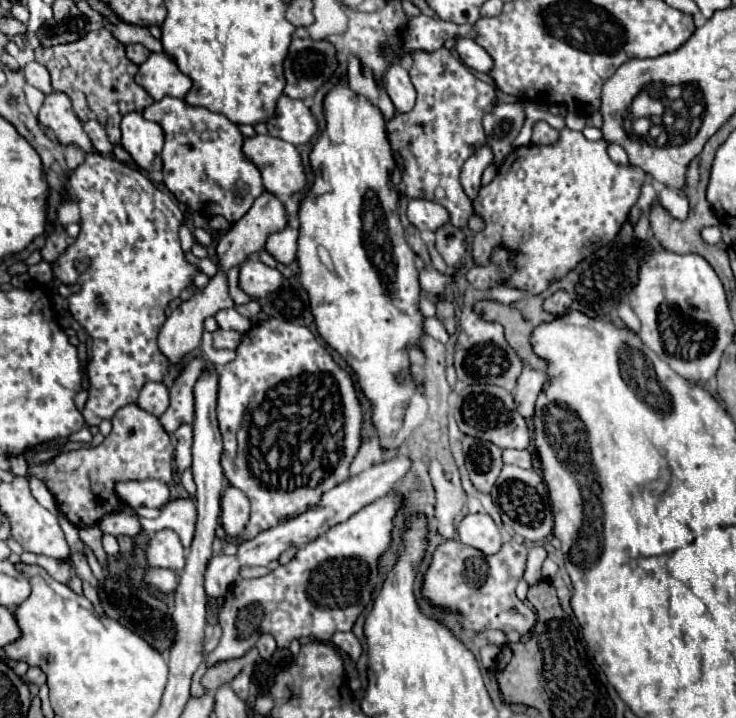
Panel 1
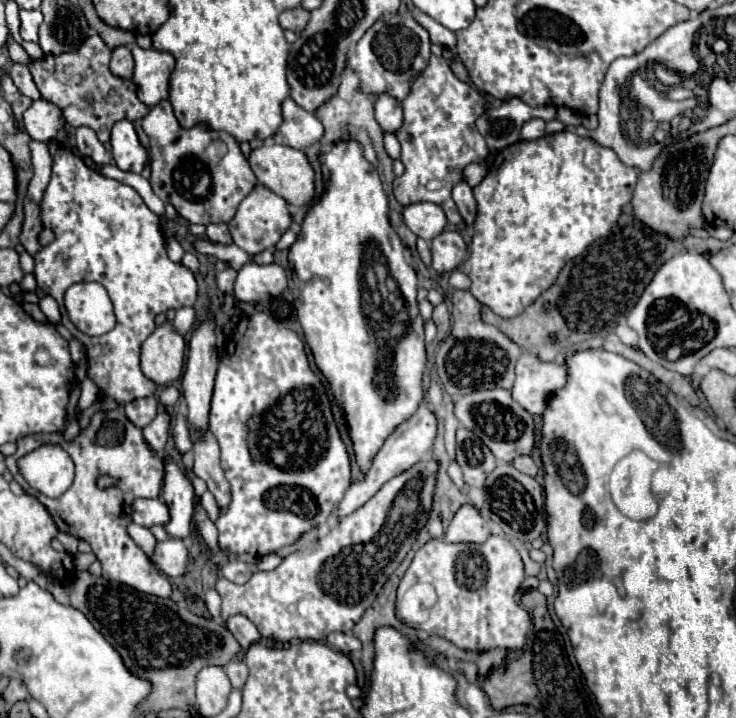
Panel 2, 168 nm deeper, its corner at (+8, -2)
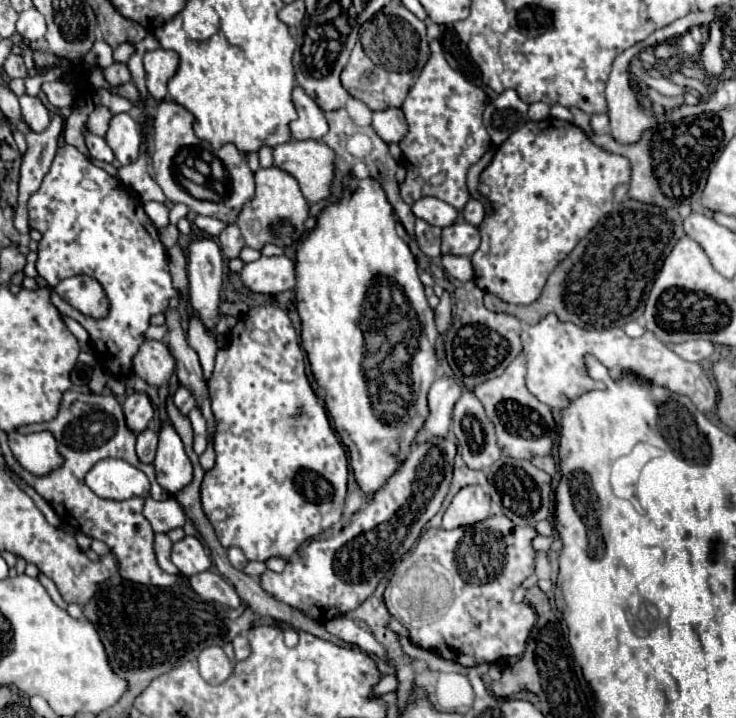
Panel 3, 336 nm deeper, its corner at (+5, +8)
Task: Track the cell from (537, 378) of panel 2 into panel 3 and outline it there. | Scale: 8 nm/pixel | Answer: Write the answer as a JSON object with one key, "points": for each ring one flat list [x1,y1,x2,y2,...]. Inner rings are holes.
{"points":[[549,314,535,326,527,326,521,332,523,352,527,354,527,388,529,392,551,408,567,408,573,398,599,388,593,378,587,374,585,356,595,356,607,370,613,380,619,380,625,374,633,374,639,380,647,380,655,386,663,386,675,394,691,398,699,412,707,414,717,404,717,394,707,374,697,362,683,360,675,356,663,342,659,342,651,332,645,332,641,338,629,338,621,328,611,330,583,330,571,322,561,322,555,314]]}

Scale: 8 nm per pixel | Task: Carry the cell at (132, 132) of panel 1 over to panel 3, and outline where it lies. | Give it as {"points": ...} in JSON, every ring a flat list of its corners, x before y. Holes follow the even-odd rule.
{"points":[[129,113,115,114,111,118,105,140,111,146,115,158,121,166,131,164,131,162,137,160,141,136,139,136,137,122,129,116]]}

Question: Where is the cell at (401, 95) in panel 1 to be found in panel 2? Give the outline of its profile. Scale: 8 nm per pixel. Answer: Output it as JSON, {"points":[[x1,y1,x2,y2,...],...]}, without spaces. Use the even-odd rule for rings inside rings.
{"points":[[380,94,376,98,376,120,382,126,382,130,396,132,402,124,402,104,394,96]]}

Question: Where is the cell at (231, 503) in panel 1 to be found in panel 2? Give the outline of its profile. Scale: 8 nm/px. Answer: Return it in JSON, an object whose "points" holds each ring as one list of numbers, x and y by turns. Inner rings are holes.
{"points":[[206,432,204,440,194,442,194,474,206,482,218,502,220,512,226,512,232,500,230,484,224,478,224,470,220,466,220,446,212,432]]}

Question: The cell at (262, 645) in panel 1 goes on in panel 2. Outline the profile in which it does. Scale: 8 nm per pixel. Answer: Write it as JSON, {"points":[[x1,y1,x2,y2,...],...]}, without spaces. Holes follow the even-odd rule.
{"points":[[232,616,232,620,228,620,228,630,240,642,242,650,248,650,252,644,260,642,260,638,262,638,258,628,246,616]]}

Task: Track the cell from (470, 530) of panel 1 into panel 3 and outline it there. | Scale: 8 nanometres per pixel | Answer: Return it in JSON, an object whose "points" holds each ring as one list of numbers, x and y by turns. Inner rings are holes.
{"points":[[465,486,451,500,443,514,443,528,453,530,459,526,469,526,491,516,491,504,481,486]]}

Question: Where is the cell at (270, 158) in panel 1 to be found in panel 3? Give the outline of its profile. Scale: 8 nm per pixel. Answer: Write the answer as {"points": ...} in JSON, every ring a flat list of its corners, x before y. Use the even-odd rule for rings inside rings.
{"points":[[291,140,287,144,281,144,281,146,275,146,273,148,273,158,275,158,275,166,289,172,291,176,297,178,299,186,301,186,301,192,303,196,307,198,307,202,311,204,317,204,325,198,331,196,331,184,333,184,333,178,335,178,335,152,325,144,325,142,319,142,319,140]]}

